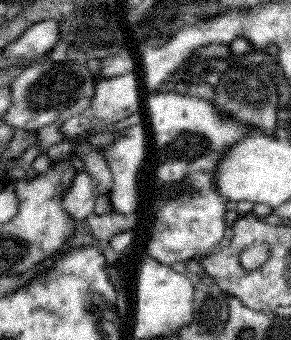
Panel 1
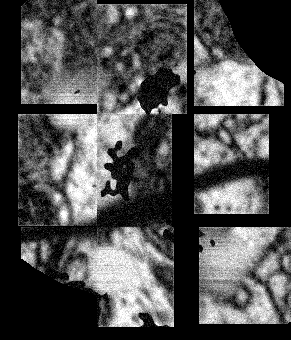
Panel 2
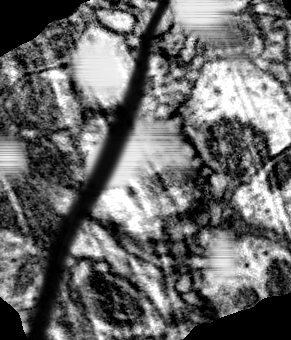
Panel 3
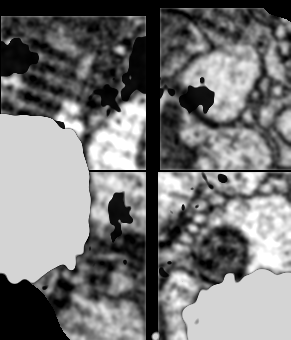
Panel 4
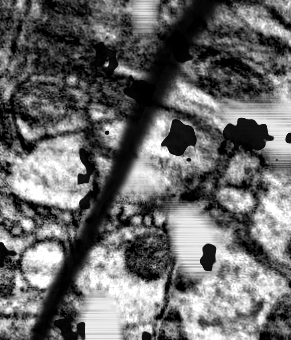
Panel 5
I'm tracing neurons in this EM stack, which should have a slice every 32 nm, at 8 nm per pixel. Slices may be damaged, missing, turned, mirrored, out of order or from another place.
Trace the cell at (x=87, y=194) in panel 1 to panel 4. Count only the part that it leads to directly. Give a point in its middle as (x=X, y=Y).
(x=122, y=282)

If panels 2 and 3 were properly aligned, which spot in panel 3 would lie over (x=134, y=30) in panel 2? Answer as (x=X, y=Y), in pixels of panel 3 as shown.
(x=4, y=123)

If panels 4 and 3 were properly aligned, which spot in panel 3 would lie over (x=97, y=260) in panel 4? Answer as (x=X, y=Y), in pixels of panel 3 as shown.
(x=189, y=255)

